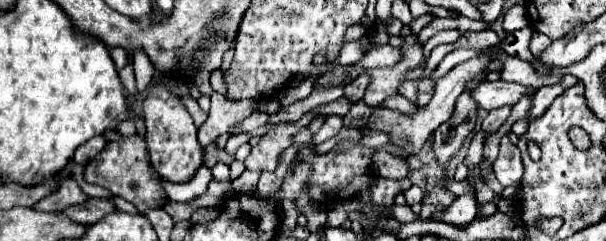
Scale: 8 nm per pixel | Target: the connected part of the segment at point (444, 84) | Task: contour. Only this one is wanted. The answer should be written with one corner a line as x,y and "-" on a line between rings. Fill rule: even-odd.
476,57
476,59
470,59
470,61
458,63
458,65
452,67
442,79
438,79
438,83
436,83
436,93
434,93
432,101
430,101
426,107
420,107
414,115
404,115
404,113
400,113
400,111
390,111
390,109
376,109
374,115
372,115
370,121
368,121
368,127
388,133
388,135
390,135
390,141
392,141
394,145
402,147
402,153
398,155
400,159
410,159
410,157
418,155
420,149
422,149
422,145
426,143
426,139
434,133
434,129
440,127
440,125
452,115
452,107
454,107
458,95
464,91
466,81
470,81
470,79
474,79
476,75
484,73
484,69
488,67
488,63
492,63
490,57

